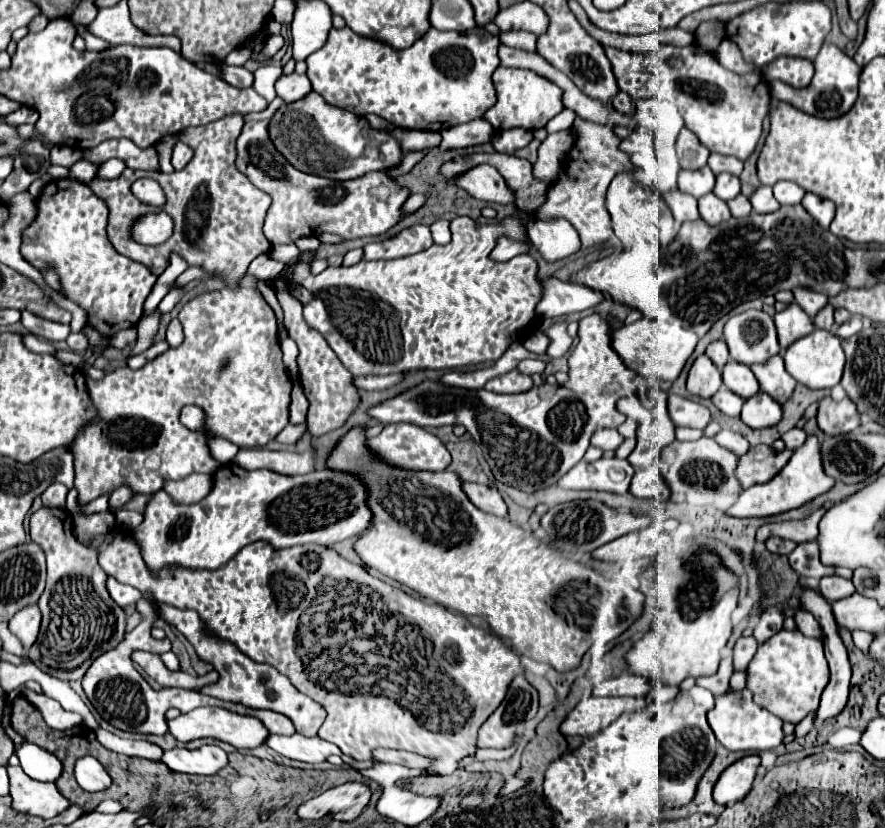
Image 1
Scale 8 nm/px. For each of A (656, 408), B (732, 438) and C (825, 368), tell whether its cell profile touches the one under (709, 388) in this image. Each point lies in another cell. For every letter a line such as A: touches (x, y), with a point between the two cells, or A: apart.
A: apart
B: apart
C: apart

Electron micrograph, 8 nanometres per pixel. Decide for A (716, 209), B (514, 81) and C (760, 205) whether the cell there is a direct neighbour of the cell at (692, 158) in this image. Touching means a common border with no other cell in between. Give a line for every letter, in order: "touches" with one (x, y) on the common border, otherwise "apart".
A: apart
B: apart
C: apart

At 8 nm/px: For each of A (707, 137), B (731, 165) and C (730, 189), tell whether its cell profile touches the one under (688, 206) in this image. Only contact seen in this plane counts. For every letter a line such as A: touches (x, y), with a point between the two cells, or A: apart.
A: apart
B: apart
C: apart

